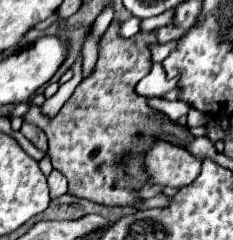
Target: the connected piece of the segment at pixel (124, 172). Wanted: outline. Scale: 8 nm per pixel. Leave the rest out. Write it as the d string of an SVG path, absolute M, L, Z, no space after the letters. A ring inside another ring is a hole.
M111 23L107 33L103 35L103 39L99 41L99 59L97 59L97 67L95 67L93 75L83 79L77 85L75 93L61 107L61 111L55 119L43 119L39 107L29 103L29 113L23 117L23 121L33 123L47 133L47 141L49 141L47 153L51 157L53 169L61 171L69 179L69 191L73 195L77 195L81 199L89 199L93 203L101 203L101 205L135 205L135 203L139 203L135 187L147 185L147 183L143 183L143 163L139 163L139 155L143 155L143 147L147 147L147 143L155 141L153 131L167 131L181 139L191 139L191 135L187 133L187 127L177 127L175 123L165 119L161 113L155 113L155 117L151 117L147 99L135 93L137 81L143 79L151 69L149 45L157 43L155 33L153 31L137 33L129 39L123 39L117 35L117 31L119 31L119 23ZM123 155L131 155L131 159L127 163L119 163L119 159Z

